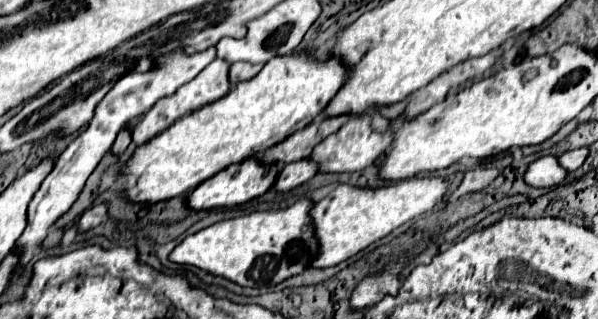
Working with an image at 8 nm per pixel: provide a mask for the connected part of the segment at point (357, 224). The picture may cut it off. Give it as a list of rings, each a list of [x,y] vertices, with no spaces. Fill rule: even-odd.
[[[413,177],[405,181],[391,183],[379,189],[357,189],[351,185],[337,185],[325,199],[313,205],[311,221],[315,225],[319,255],[313,259],[309,267],[313,269],[327,269],[335,267],[341,261],[347,261],[373,241],[389,235],[395,227],[407,223],[409,219],[429,211],[447,191],[447,179],[427,179],[427,177]]]

